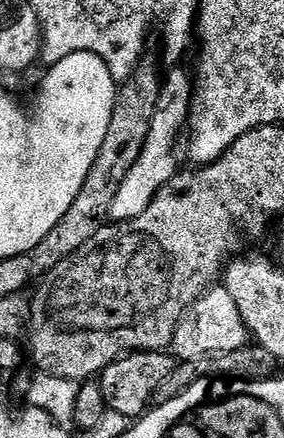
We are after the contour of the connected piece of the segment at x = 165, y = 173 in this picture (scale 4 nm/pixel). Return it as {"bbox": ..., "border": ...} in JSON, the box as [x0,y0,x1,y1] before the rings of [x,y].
{"bbox":[109,71,196,223],"border":[[[186,71],[165,72],[160,89],[160,101],[156,101],[156,117],[152,117],[152,129],[148,129],[148,141],[144,141],[144,149],[140,149],[140,157],[136,165],[132,165],[128,177],[124,177],[120,190],[112,200],[112,209],[109,218],[116,223],[127,223],[140,217],[152,205],[156,193],[163,191],[177,177],[180,164],[178,164],[178,142],[183,142],[184,132],[191,122],[190,104],[194,101],[196,83]]]}

